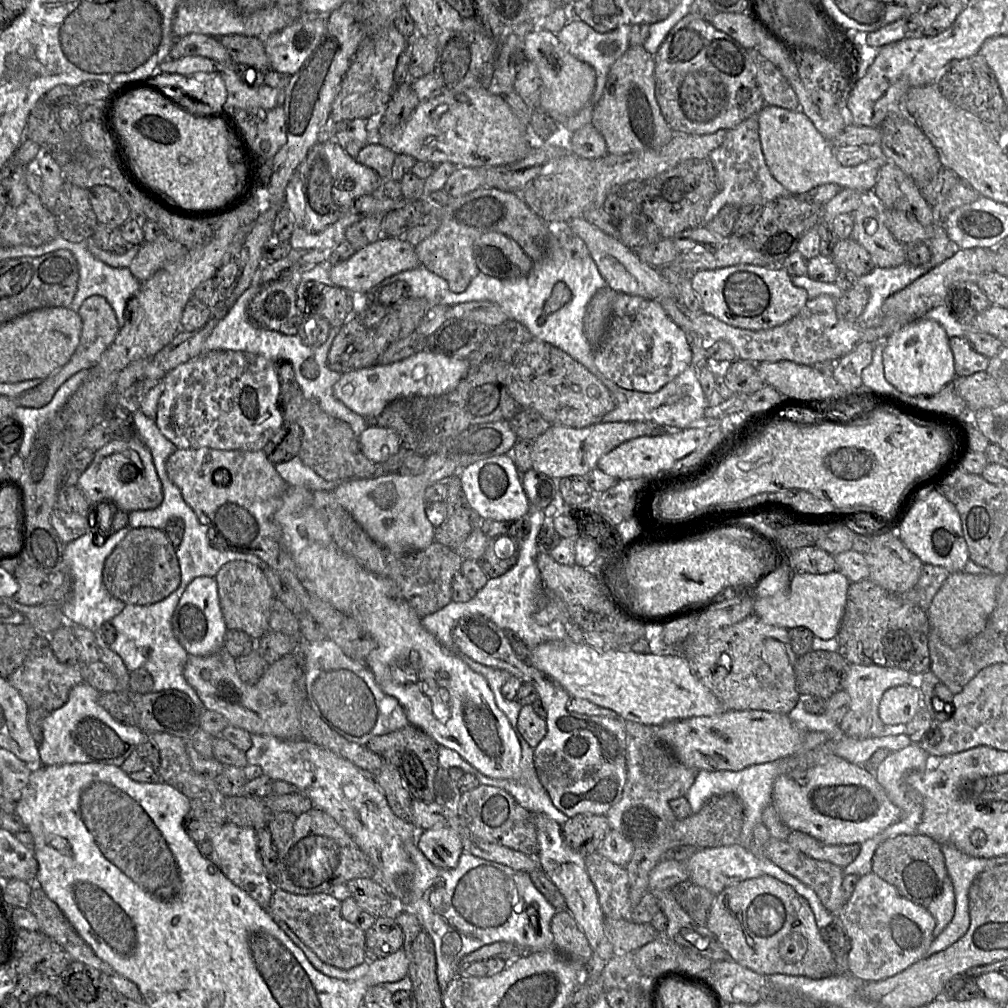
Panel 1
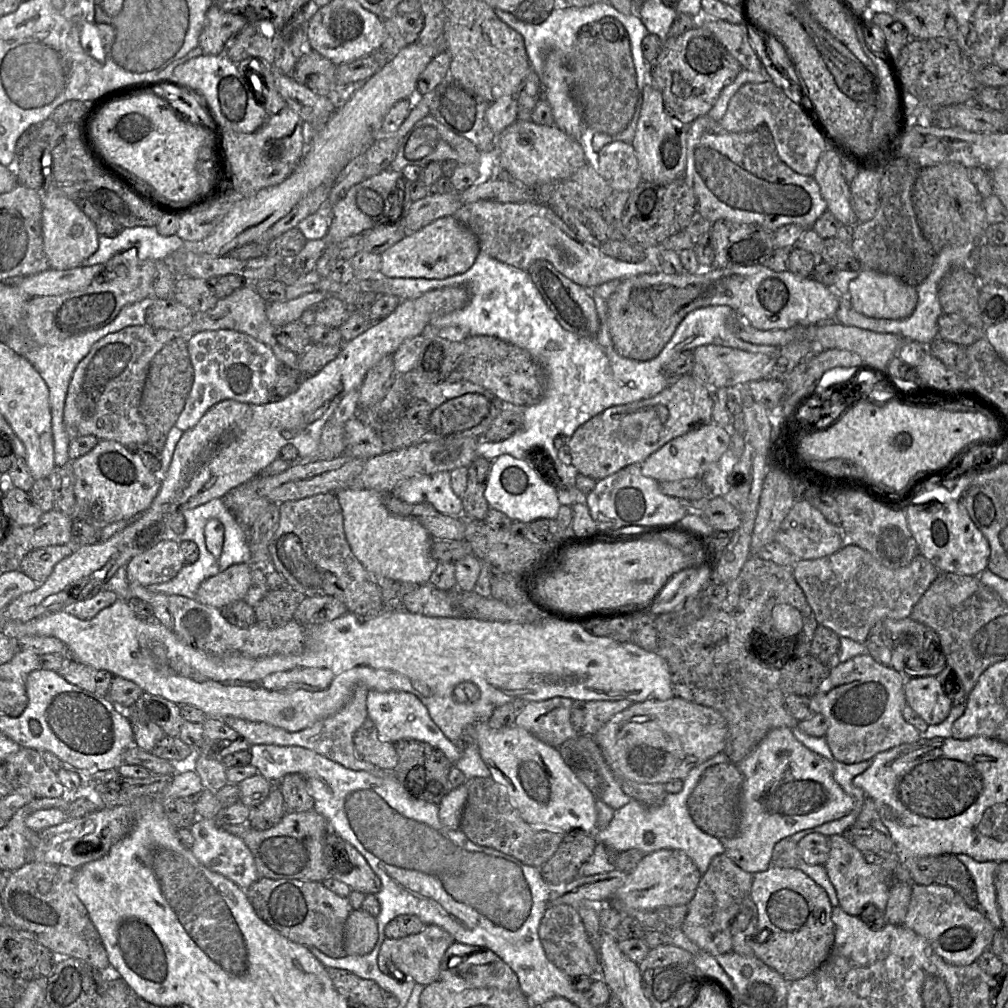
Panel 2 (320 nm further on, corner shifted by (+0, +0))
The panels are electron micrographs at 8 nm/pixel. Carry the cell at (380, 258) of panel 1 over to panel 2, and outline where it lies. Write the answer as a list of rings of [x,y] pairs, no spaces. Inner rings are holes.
[[[444,216],[416,232],[407,233],[385,250],[380,255],[380,274],[387,278],[443,279],[466,272],[479,251],[479,242],[473,232],[453,216]]]

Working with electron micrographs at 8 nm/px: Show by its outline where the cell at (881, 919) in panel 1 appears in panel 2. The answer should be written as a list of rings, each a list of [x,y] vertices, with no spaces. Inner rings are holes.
[[[937,884],[912,886],[910,904],[902,925],[924,937],[931,945],[933,951],[944,961],[958,966],[966,966],[976,962],[983,952],[990,949],[997,931],[984,913],[969,907],[964,899],[952,888]]]

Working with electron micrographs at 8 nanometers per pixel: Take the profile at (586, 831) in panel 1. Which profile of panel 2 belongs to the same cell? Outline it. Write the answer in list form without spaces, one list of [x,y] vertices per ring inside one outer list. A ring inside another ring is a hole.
[[[581,828],[565,833],[556,852],[539,868],[550,886],[558,886],[578,876],[580,867],[588,861],[597,845],[594,833]]]

